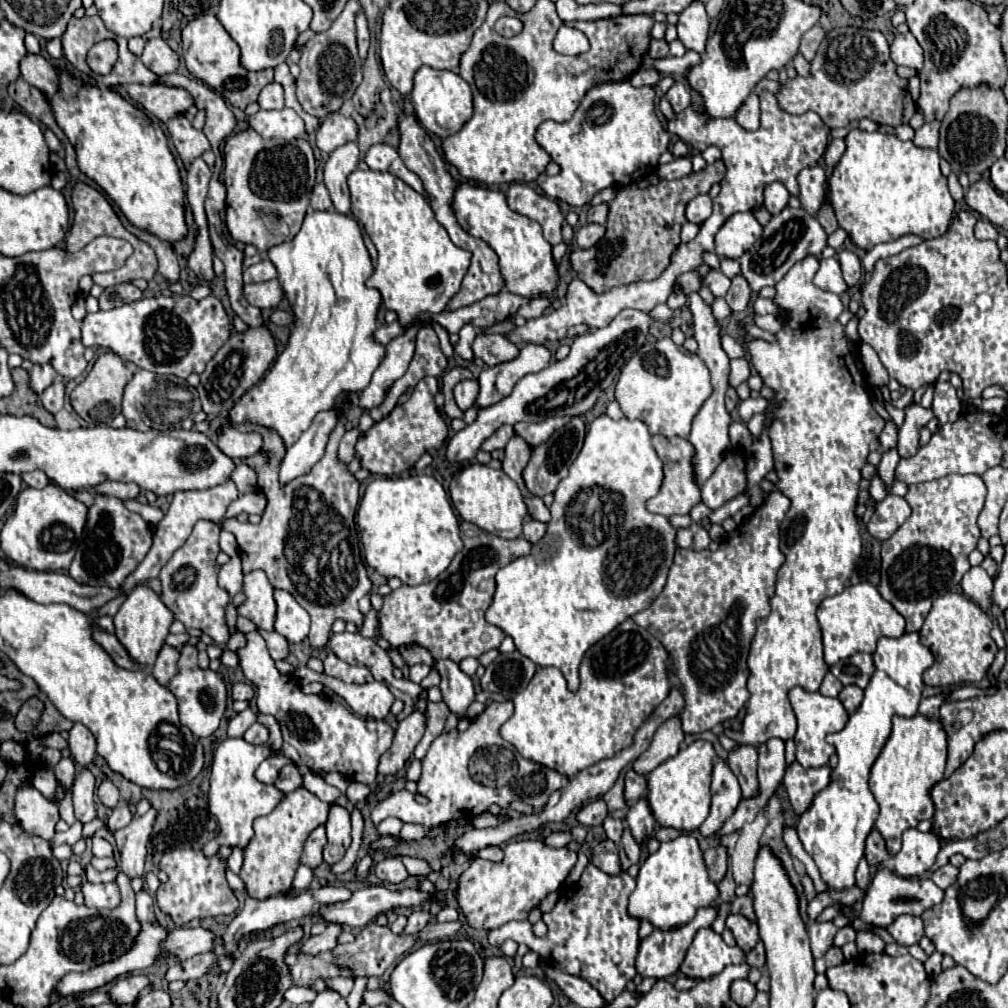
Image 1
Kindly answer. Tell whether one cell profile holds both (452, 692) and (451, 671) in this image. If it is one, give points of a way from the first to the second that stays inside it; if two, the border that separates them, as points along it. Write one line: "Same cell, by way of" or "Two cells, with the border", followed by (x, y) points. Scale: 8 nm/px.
Same cell, by way of (453, 682)

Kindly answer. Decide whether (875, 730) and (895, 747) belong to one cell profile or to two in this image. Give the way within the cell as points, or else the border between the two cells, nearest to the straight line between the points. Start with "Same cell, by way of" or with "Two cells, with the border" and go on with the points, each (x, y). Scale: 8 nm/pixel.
Two cells, with the border (875, 798), (868, 784), (870, 770), (875, 764), (877, 757), (881, 754), (887, 739), (890, 737), (893, 717), (911, 718), (918, 714)

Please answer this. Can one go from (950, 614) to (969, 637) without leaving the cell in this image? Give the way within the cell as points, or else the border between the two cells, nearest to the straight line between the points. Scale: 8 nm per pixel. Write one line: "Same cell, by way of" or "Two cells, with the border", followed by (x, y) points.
Same cell, by way of (963, 625)

